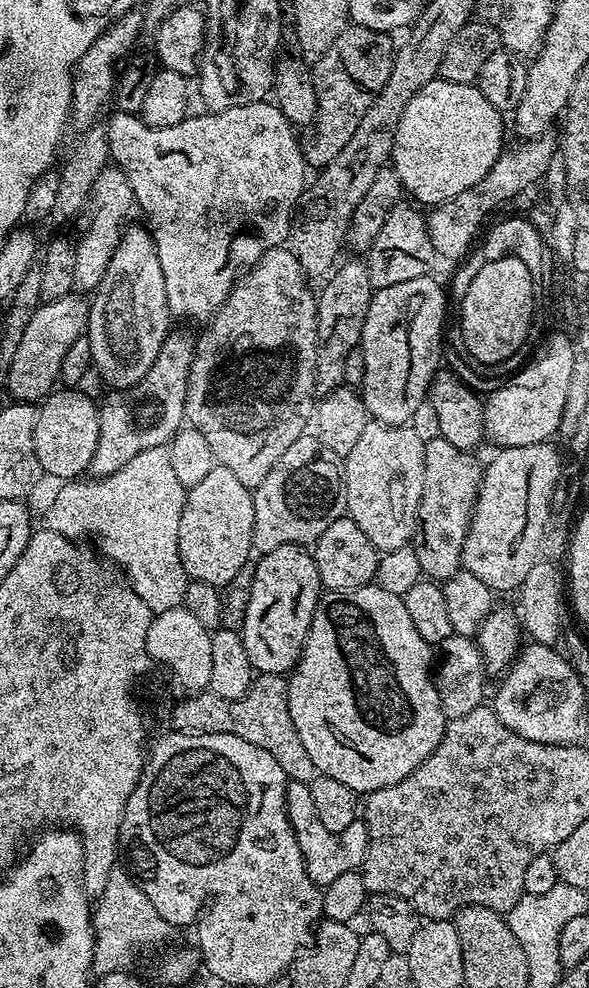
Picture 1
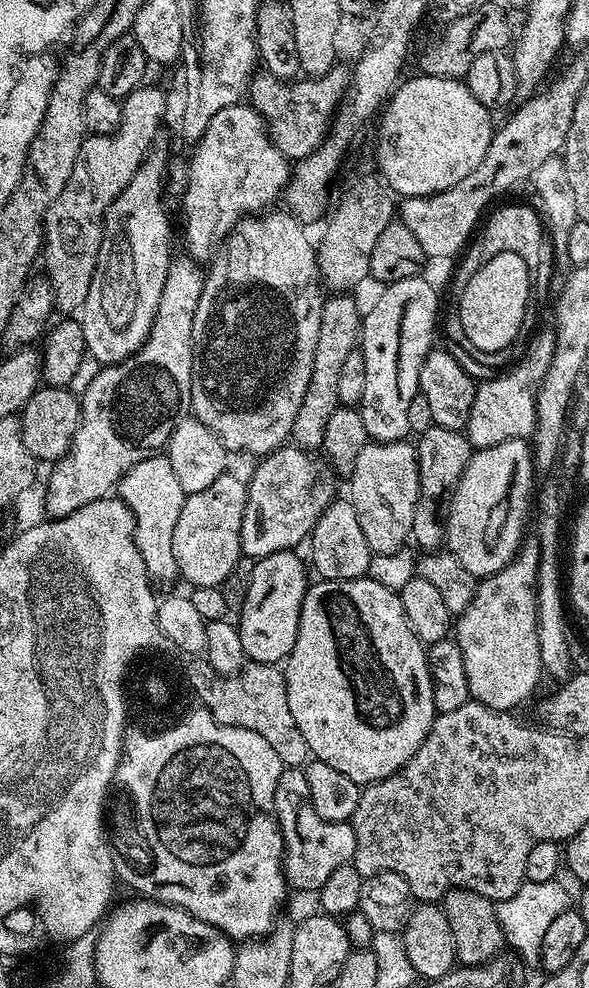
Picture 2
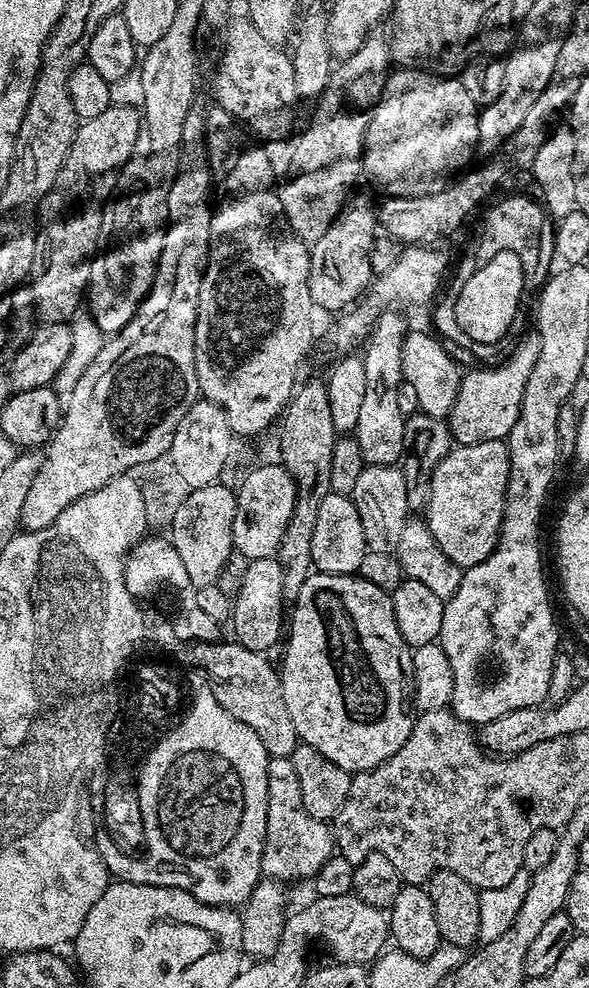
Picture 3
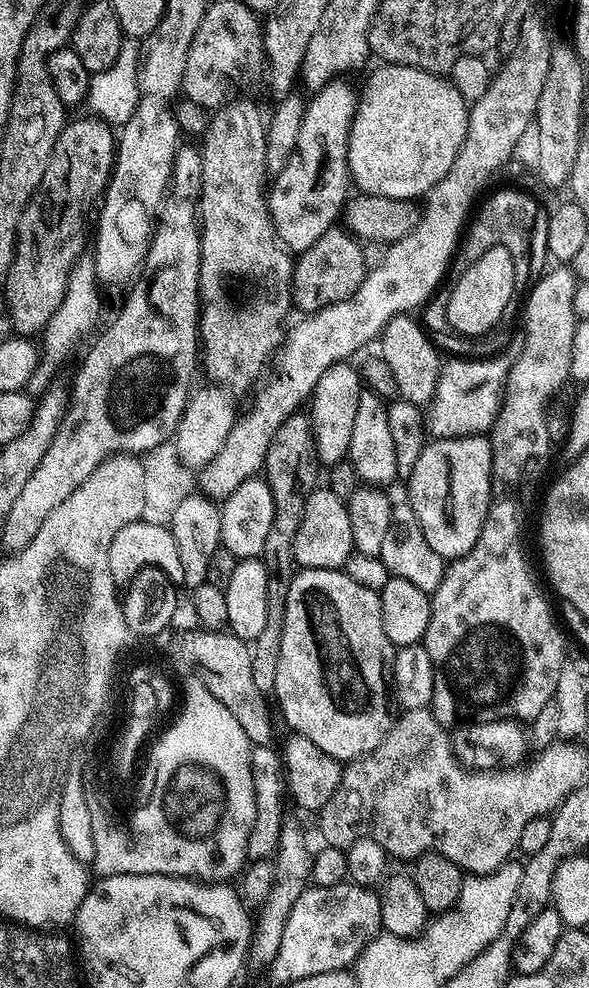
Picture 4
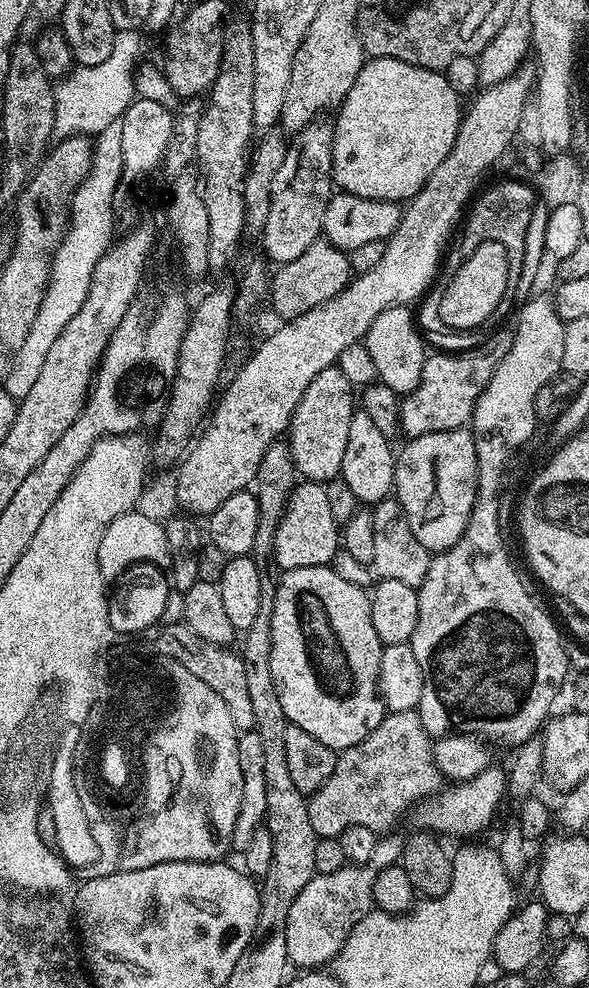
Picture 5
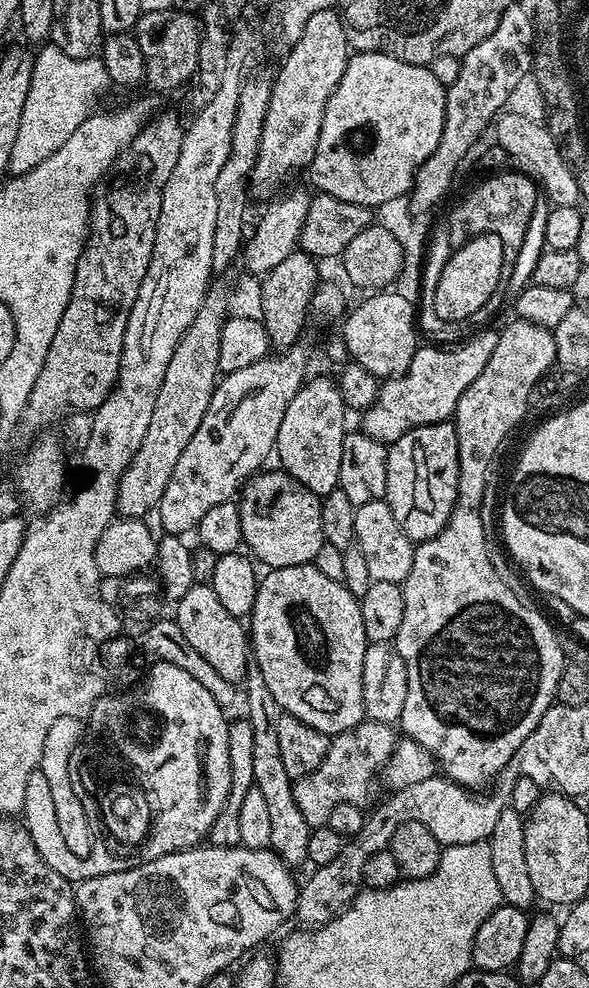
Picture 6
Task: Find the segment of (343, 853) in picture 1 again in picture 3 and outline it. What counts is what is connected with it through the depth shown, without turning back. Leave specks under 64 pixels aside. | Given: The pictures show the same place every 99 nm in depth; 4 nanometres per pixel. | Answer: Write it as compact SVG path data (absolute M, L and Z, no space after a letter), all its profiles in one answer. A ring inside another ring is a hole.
M274 756L269 759L266 770L268 779L268 805L266 806L266 842L262 846L261 873L269 880L311 881L312 877L322 870L322 862L326 862L334 854L334 837L331 827L318 818L310 818L306 814L306 806L302 806L302 789L298 786L298 773L294 771L291 756Z

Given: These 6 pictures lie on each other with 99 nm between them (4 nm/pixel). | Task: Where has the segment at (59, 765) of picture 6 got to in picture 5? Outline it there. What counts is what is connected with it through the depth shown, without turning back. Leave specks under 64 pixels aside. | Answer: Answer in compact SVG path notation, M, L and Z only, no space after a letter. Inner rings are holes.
M79 725L66 727L60 732L56 747L53 749L48 791L46 793L48 813L52 818L52 823L54 823L55 851L74 870L88 868L99 858L98 846L88 825L87 810L80 800L73 776L74 750L76 750L76 744L78 744L79 733Z

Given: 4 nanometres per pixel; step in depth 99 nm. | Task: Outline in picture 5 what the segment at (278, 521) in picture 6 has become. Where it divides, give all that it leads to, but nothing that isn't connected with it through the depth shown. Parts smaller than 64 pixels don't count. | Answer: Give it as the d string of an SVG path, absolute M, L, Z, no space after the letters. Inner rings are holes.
M314 480L297 483L282 514L282 522L278 522L274 538L274 563L277 569L322 568L331 565L341 548L342 528L330 511L325 485Z

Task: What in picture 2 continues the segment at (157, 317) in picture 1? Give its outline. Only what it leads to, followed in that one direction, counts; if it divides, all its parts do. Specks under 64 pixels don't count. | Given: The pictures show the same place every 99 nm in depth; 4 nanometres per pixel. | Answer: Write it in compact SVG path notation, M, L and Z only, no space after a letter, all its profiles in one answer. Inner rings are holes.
M159 146L153 147L138 166L134 178L116 196L116 200L104 215L102 246L98 250L98 262L94 266L94 278L90 278L90 294L78 319L84 335L87 355L93 356L102 366L120 364L130 358L146 342L152 329L154 314L158 314L158 302L162 298L162 286L166 286L166 274L172 265L172 228L168 225L168 212L164 209L164 175L168 172L168 156Z

